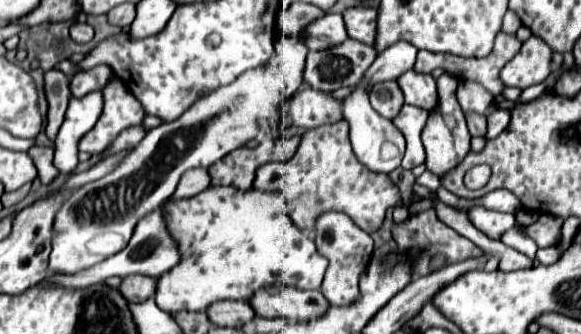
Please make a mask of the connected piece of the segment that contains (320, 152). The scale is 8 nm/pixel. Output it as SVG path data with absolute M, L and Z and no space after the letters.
M343 120L305 132L297 154L289 162L269 162L257 170L253 188L281 192L287 200L291 220L303 232L315 228L319 214L335 210L345 212L361 230L373 234L383 224L387 208L401 202L399 190L389 176L371 172L355 158L349 142L349 126Z

